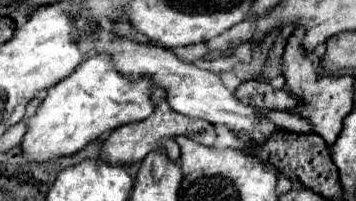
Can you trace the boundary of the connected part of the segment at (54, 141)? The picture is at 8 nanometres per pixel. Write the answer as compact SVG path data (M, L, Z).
M111 54L89 56L71 76L47 90L47 98L27 122L29 132L23 138L23 154L27 160L45 162L55 156L75 154L101 134L123 124L145 120L153 114L151 102L153 80L149 76L129 80L113 66Z

